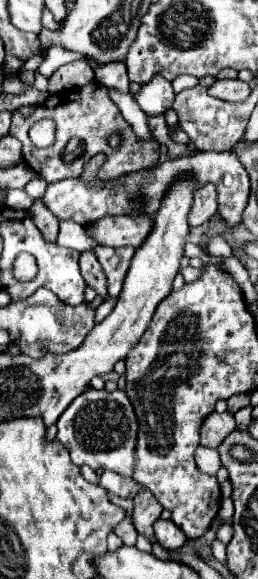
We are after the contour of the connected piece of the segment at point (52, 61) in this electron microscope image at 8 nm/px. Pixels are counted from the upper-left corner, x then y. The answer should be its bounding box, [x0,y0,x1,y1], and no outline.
[39,46,83,78]

